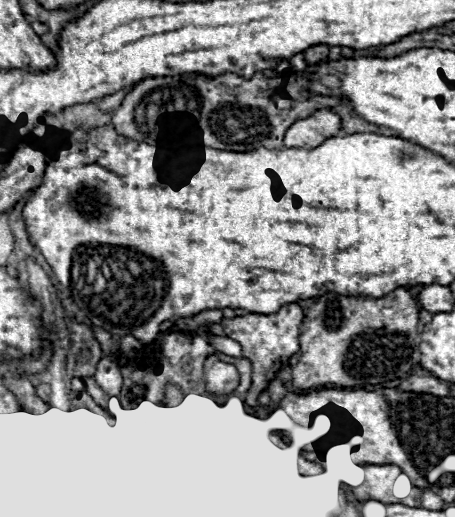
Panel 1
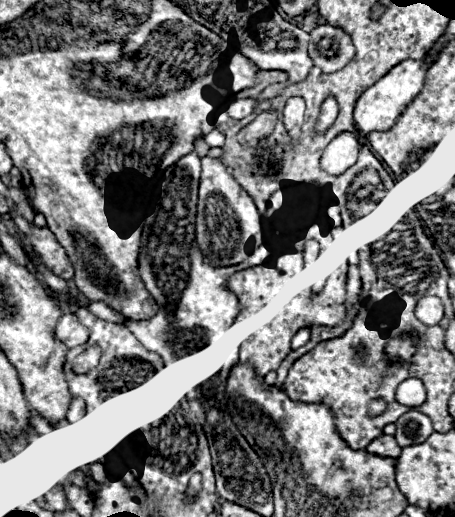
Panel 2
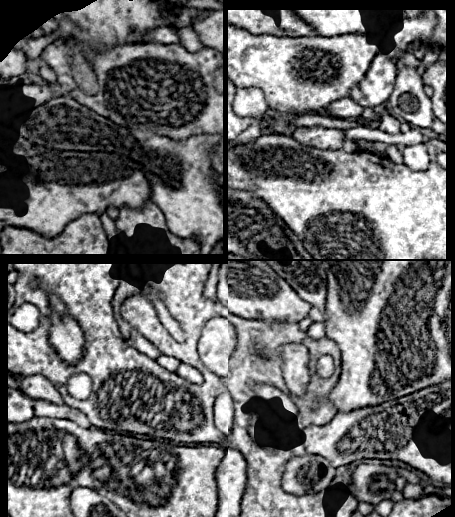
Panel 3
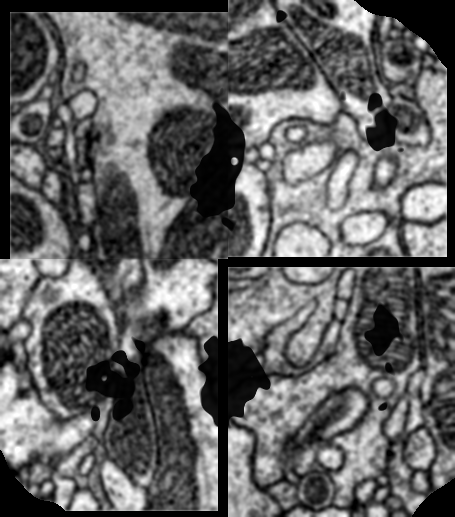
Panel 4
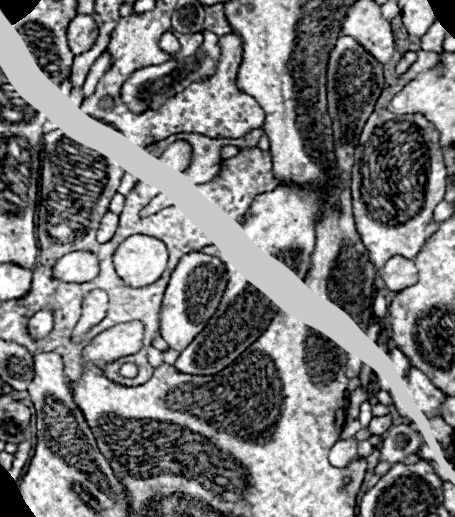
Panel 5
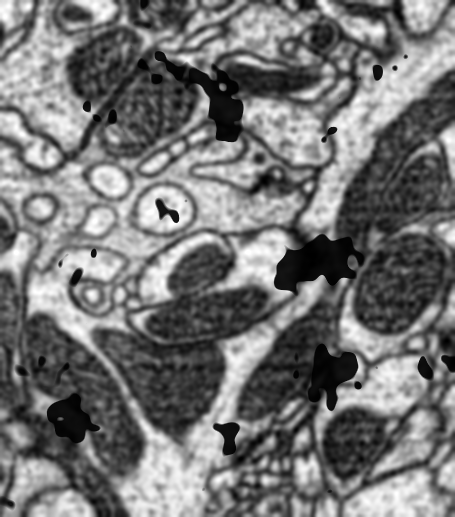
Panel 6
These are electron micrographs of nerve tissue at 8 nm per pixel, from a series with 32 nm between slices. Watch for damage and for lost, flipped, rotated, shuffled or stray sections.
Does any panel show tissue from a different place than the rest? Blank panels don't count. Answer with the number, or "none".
1

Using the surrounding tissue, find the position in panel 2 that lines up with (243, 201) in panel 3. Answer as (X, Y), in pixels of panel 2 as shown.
(154, 274)

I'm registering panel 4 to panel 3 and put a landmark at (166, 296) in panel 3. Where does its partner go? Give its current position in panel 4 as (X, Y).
(275, 326)

